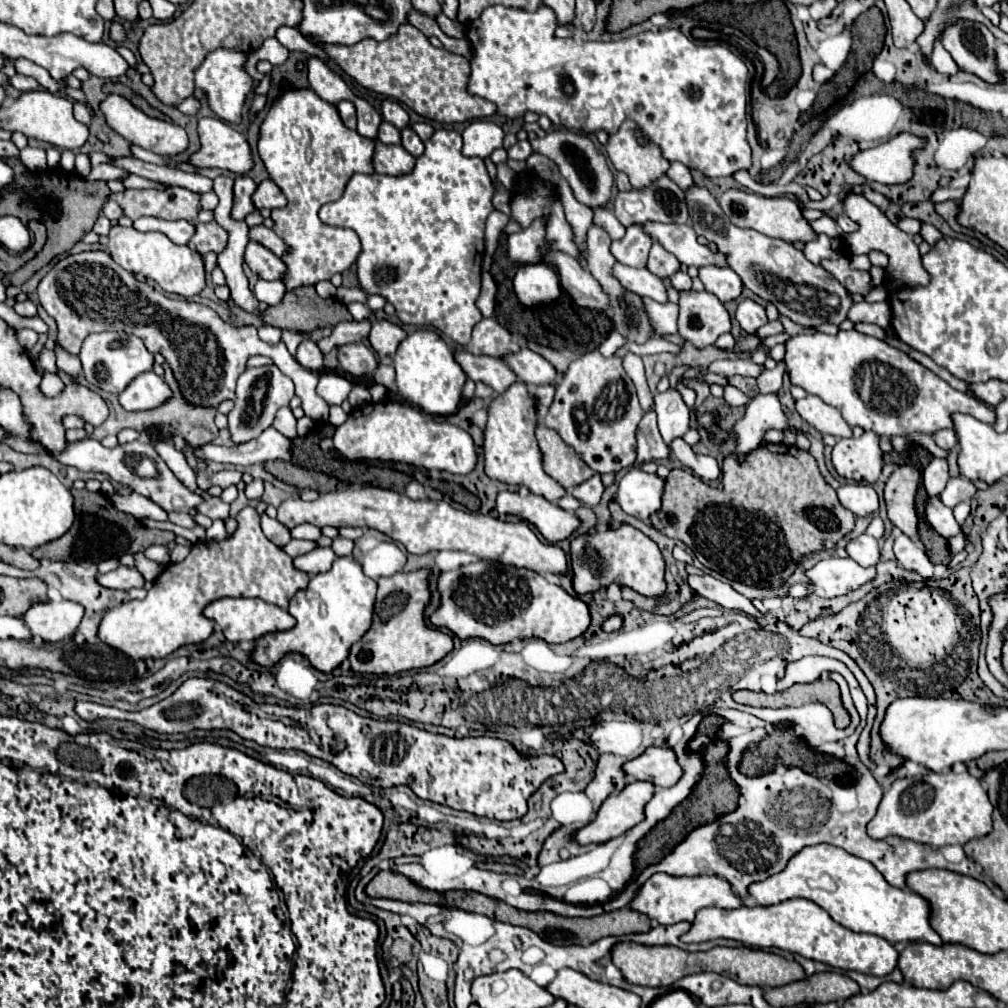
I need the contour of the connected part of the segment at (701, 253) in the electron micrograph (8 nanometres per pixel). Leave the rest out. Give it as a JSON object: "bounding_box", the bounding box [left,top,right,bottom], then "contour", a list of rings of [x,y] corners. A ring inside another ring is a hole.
{"bounding_box":[644,224,728,268],"contour":[[[644,224],[644,228],[646,228],[646,232],[650,232],[654,242],[660,242],[668,252],[672,252],[686,266],[696,266],[696,268],[702,268],[702,266],[728,266],[726,256],[720,250],[712,252],[710,246],[698,244],[696,234],[694,234],[692,226],[688,226],[688,224]]]}

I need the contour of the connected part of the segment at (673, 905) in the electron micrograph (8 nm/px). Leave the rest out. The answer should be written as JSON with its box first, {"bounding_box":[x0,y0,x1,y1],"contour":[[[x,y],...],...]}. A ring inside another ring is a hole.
{"bounding_box":[630,874,744,924],"contour":[[[654,874],[640,888],[638,896],[634,896],[630,908],[650,916],[650,920],[658,920],[660,924],[676,924],[676,922],[692,922],[696,912],[706,906],[718,908],[740,908],[744,902],[740,896],[732,892],[728,880],[720,876],[692,876],[692,878],[676,878],[666,874]]]}

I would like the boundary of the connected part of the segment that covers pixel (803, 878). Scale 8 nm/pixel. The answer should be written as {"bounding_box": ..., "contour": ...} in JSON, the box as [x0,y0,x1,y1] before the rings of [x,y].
{"bounding_box":[750,844,944,946],"contour":[[[818,844],[804,848],[802,852],[792,856],[788,866],[780,874],[770,876],[770,880],[752,884],[750,894],[758,900],[760,906],[774,906],[790,898],[812,900],[818,906],[822,906],[838,924],[850,928],[852,932],[874,934],[886,938],[892,944],[896,942],[928,942],[934,946],[944,944],[930,926],[930,902],[926,898],[922,898],[912,890],[900,890],[890,886],[872,862],[852,856],[846,850],[832,844]]]}

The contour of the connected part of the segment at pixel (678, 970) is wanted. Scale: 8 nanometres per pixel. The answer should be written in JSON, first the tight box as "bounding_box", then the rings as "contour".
{"bounding_box":[612,942,804,988],"contour":[[[622,942],[612,948],[612,962],[620,968],[630,984],[640,986],[672,986],[676,980],[696,972],[718,972],[738,980],[738,984],[750,984],[760,988],[784,986],[804,978],[804,970],[798,962],[790,962],[784,956],[754,950],[754,948],[712,948],[708,952],[686,952],[674,946],[642,946],[634,942]]]}

